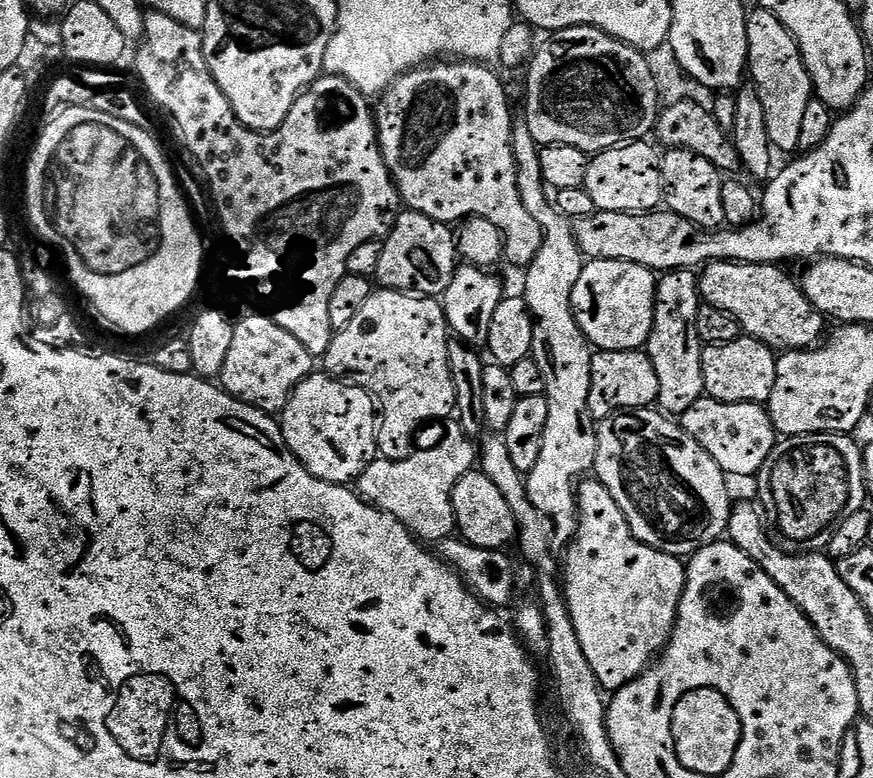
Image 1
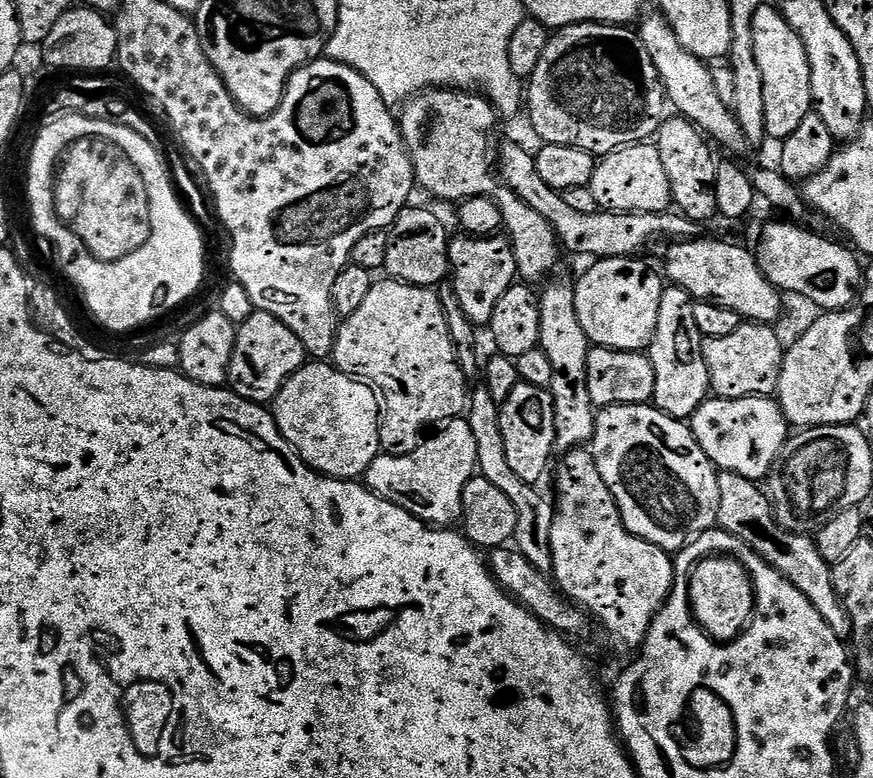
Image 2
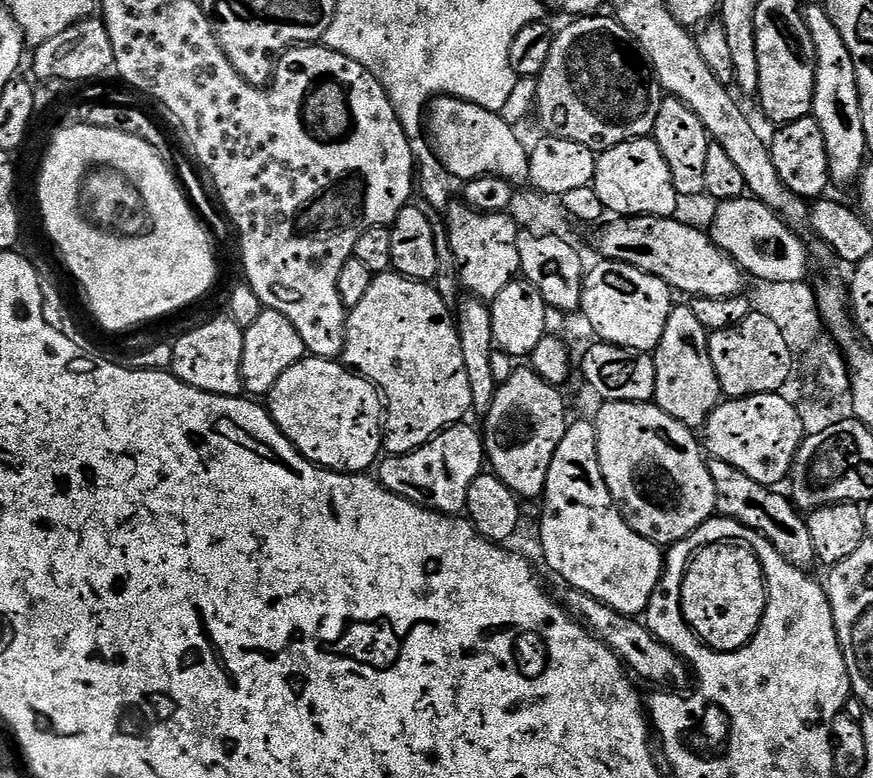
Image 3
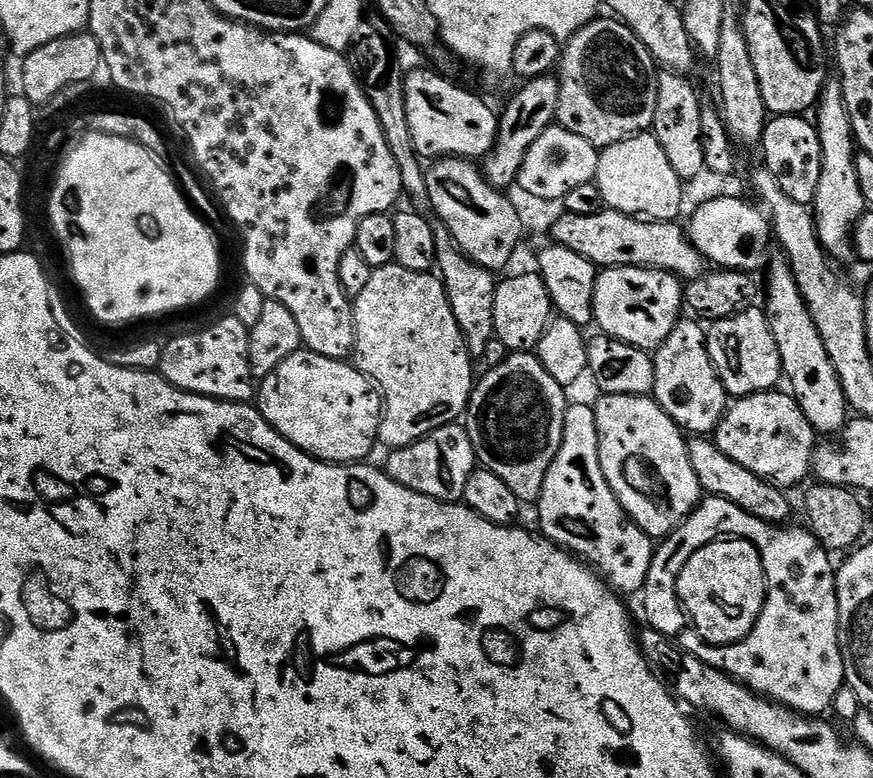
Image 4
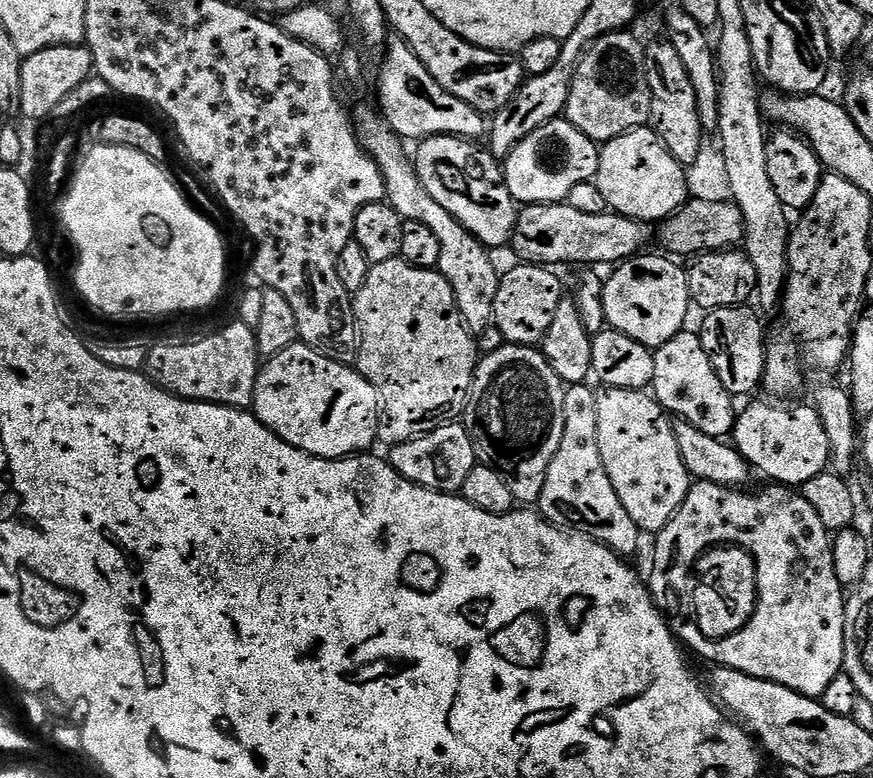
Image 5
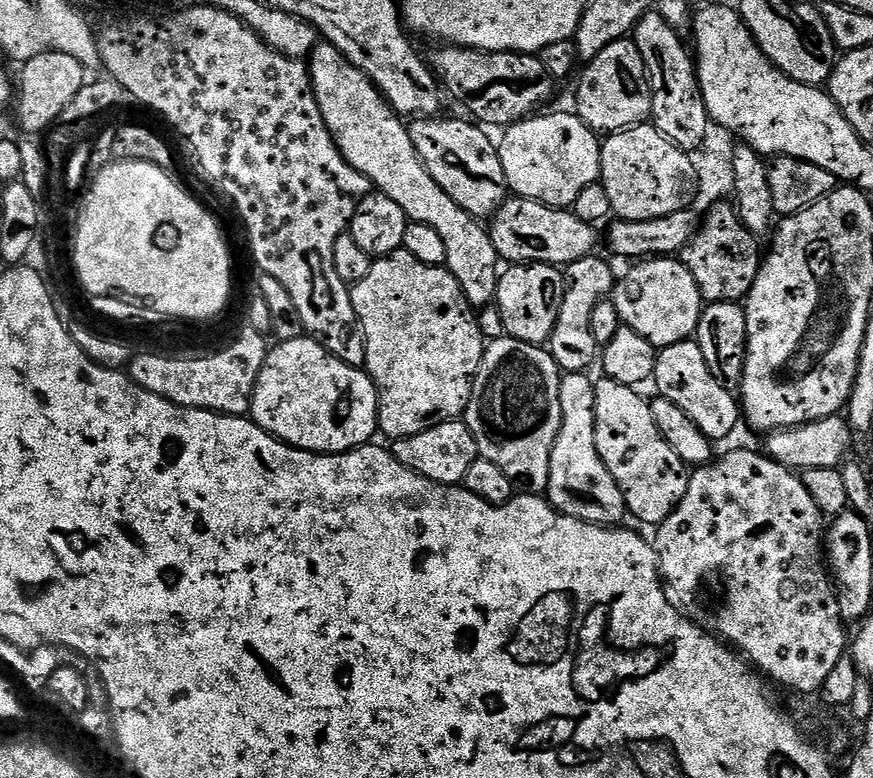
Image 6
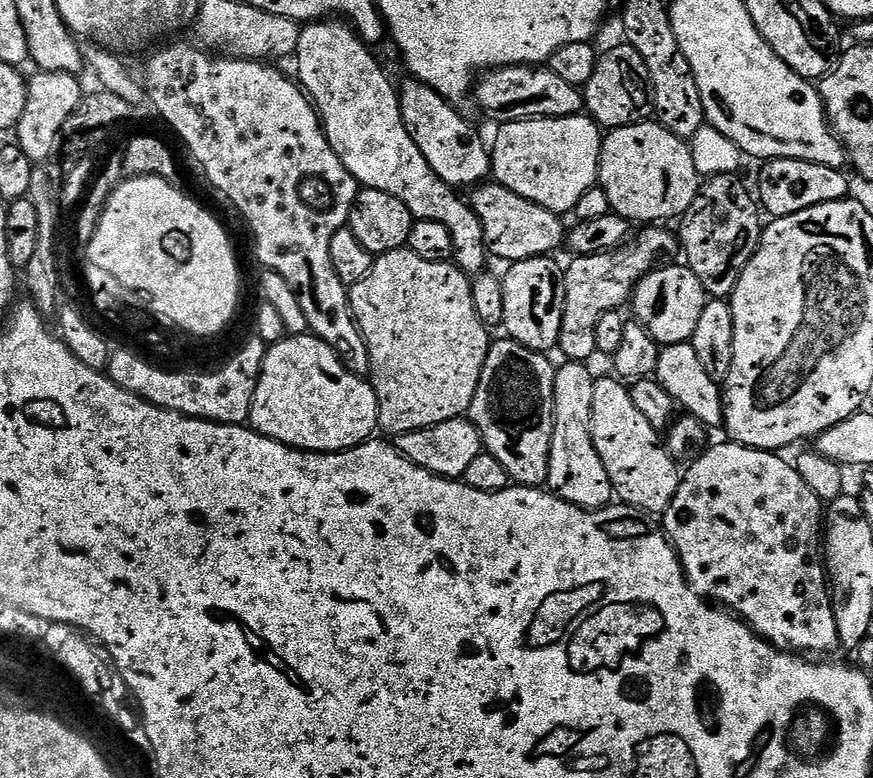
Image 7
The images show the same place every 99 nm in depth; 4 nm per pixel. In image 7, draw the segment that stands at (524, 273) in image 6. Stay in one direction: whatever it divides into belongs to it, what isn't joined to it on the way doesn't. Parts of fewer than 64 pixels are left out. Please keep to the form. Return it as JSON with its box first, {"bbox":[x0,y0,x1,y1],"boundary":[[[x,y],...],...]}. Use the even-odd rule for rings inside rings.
{"bbox":[503,256,564,353],"boundary":[[[548,256],[517,260],[508,273],[503,273],[506,314],[503,331],[535,352],[551,353],[560,343],[564,313],[564,272]]]}

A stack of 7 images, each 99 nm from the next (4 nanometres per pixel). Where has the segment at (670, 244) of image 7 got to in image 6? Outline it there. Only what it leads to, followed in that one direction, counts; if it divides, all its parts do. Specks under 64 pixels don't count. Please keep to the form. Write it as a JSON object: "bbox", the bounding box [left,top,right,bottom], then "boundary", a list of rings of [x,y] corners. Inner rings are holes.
{"bbox":[550,254,618,373],"boundary":[[[593,254],[582,258],[578,262],[567,265],[564,278],[564,297],[562,298],[562,310],[558,314],[558,322],[552,331],[550,351],[554,362],[560,367],[561,373],[582,372],[587,373],[592,363],[597,363],[598,346],[594,342],[594,334],[590,330],[590,318],[594,314],[594,306],[613,295],[618,279],[617,273],[612,273],[612,268],[604,260],[599,260],[599,255]]]}

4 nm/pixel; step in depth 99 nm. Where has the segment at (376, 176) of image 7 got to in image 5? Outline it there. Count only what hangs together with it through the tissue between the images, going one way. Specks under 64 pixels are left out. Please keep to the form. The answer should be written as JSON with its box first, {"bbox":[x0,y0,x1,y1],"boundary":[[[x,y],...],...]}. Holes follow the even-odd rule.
{"bbox":[354,107,501,333],"boundary":[[[375,107],[372,108],[360,108],[354,112],[354,127],[356,135],[360,137],[360,145],[382,174],[387,203],[404,221],[422,222],[422,226],[428,227],[434,233],[434,238],[438,238],[438,270],[446,282],[450,282],[450,290],[454,290],[454,302],[458,302],[460,316],[469,332],[482,333],[493,327],[494,298],[498,298],[501,278],[492,261],[493,253],[463,228],[452,214],[446,214],[446,210],[442,210],[442,206],[438,206],[430,194],[426,194],[426,186],[422,186],[418,178],[413,157],[409,149],[408,152],[404,149],[405,141],[384,121],[383,115]]]}

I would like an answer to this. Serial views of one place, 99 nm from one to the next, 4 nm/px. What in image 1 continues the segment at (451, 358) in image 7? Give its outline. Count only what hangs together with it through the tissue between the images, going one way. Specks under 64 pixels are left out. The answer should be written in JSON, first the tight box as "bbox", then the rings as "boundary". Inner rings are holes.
{"bbox":[322,290,457,460],"boundary":[[[391,290],[373,291],[350,326],[333,335],[328,353],[322,357],[323,371],[335,380],[366,389],[378,401],[382,419],[376,433],[376,447],[383,459],[404,460],[413,451],[412,435],[419,424],[452,416],[457,411],[455,384],[448,361],[449,341],[448,320],[444,317],[444,305],[439,299]]]}

